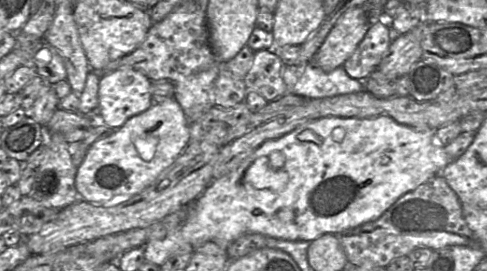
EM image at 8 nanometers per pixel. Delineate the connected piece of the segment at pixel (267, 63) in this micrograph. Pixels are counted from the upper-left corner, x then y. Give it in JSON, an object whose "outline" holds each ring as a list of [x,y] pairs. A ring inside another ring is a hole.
{"outline":[[[273,50],[256,51],[251,67],[243,78],[246,88],[257,92],[268,102],[284,96],[287,93],[283,79],[284,67]]]}

